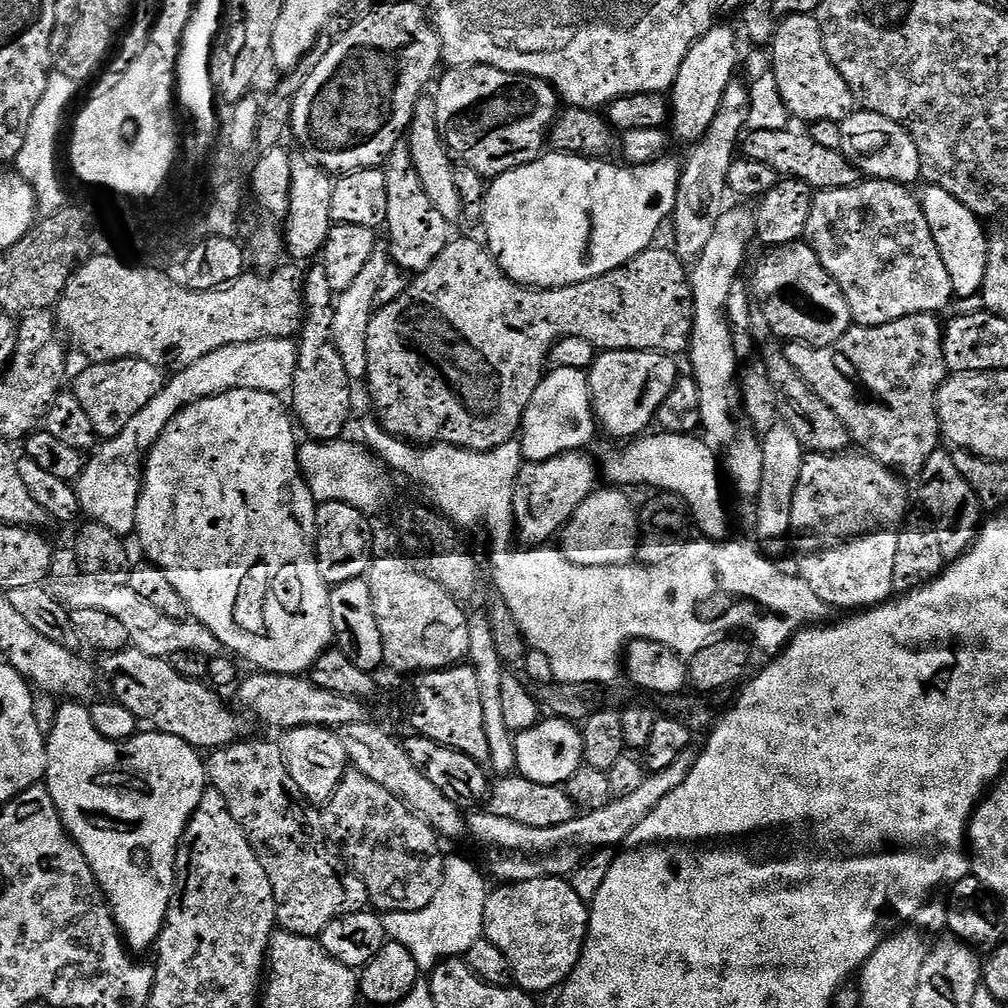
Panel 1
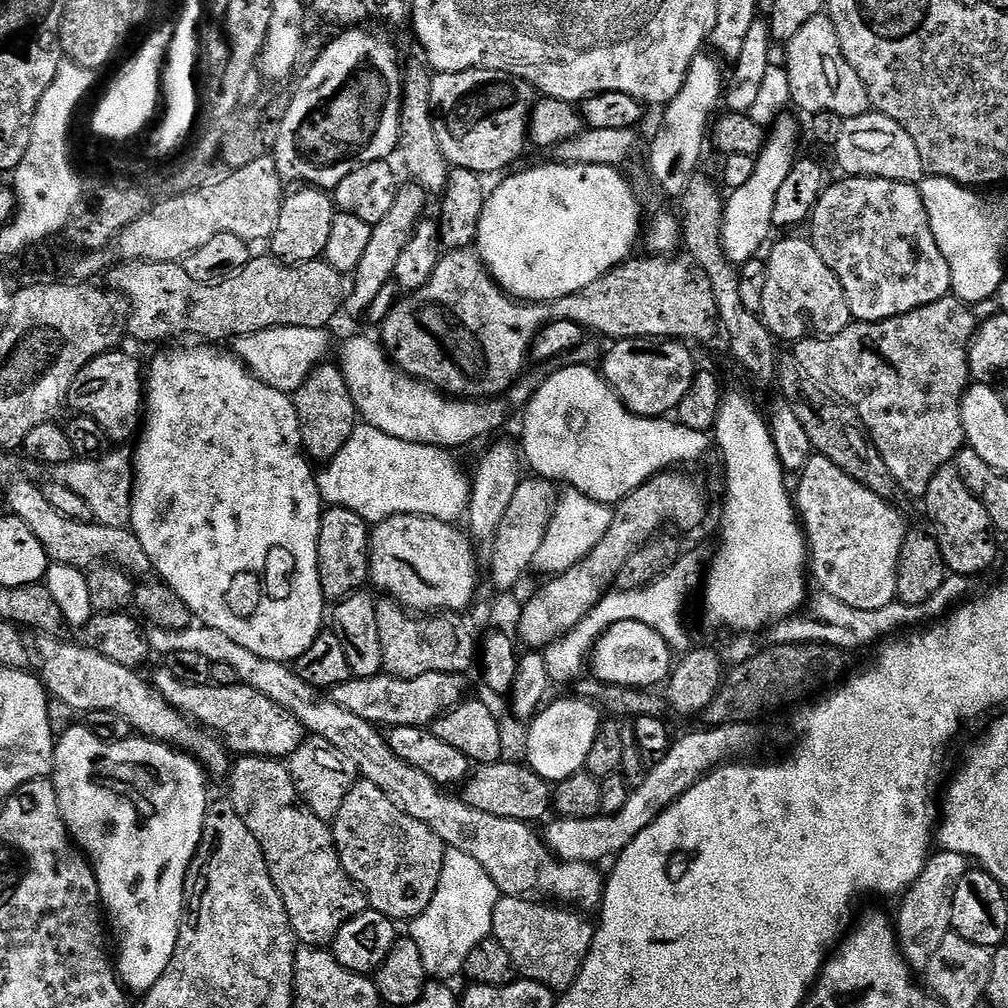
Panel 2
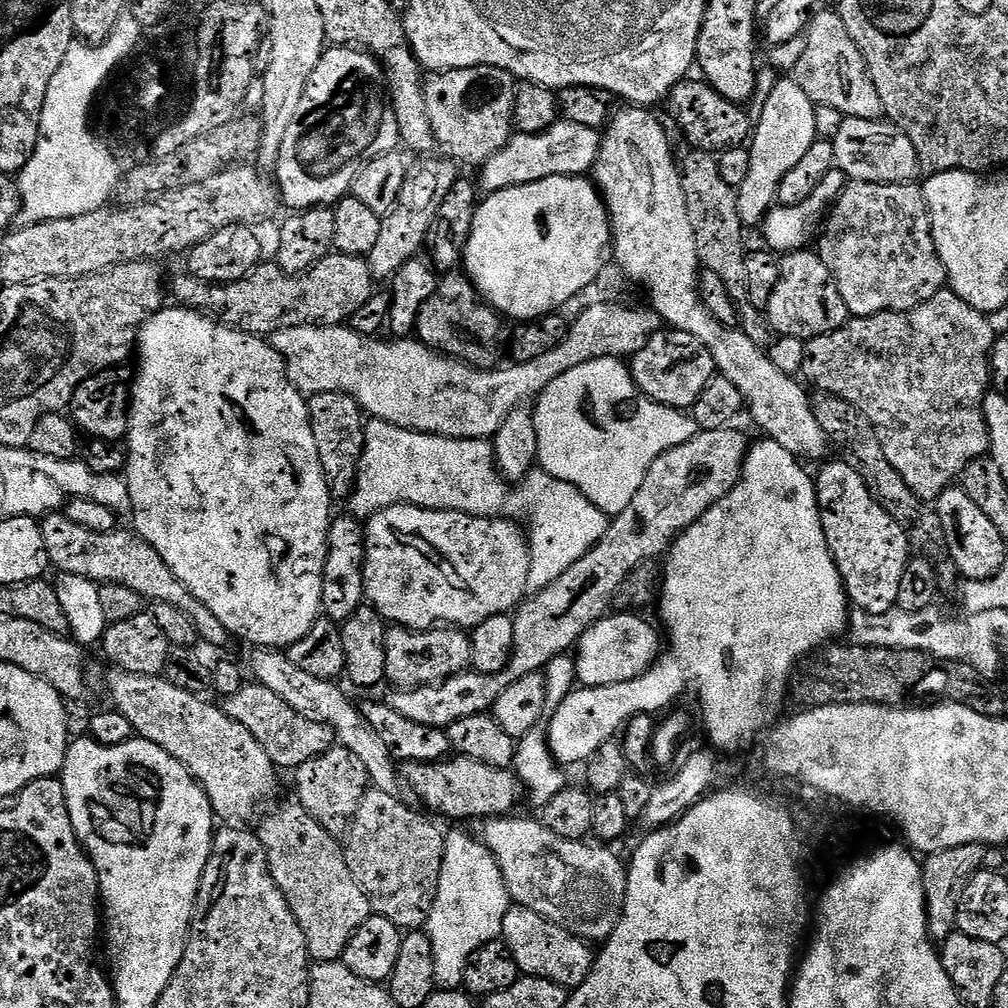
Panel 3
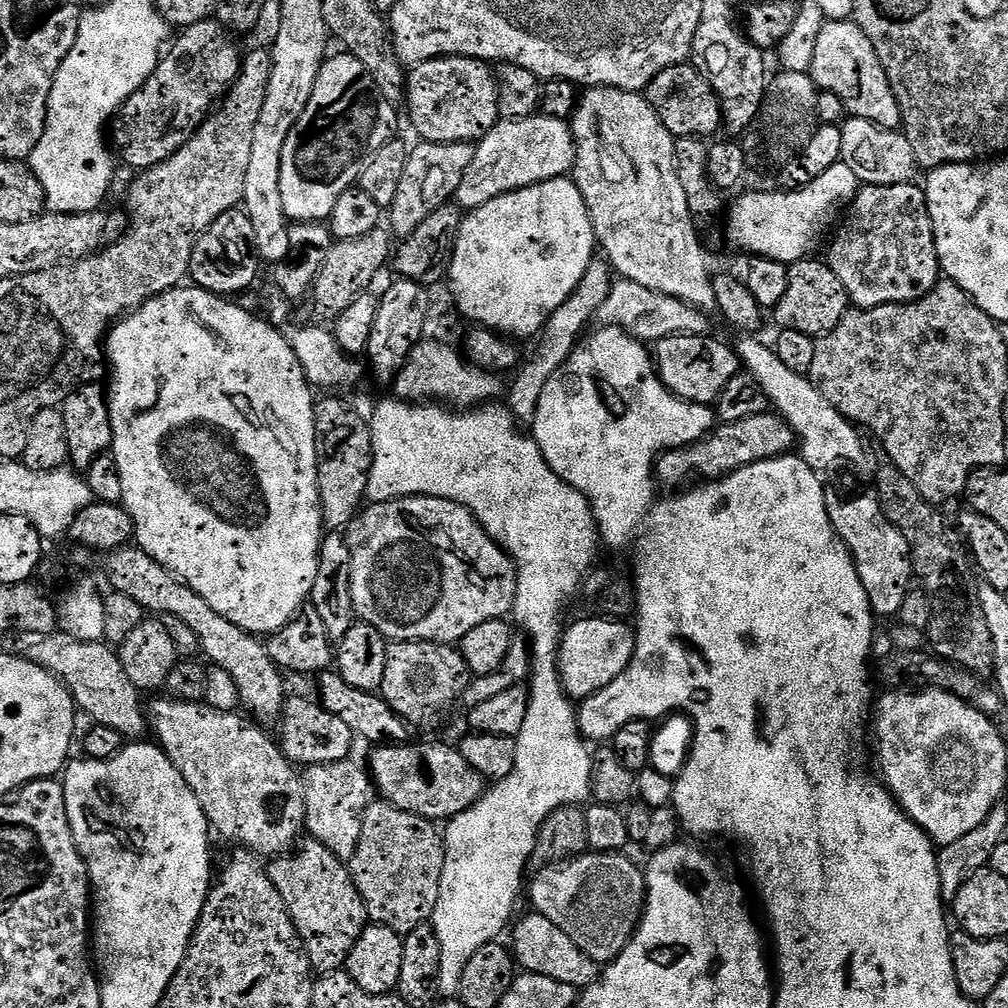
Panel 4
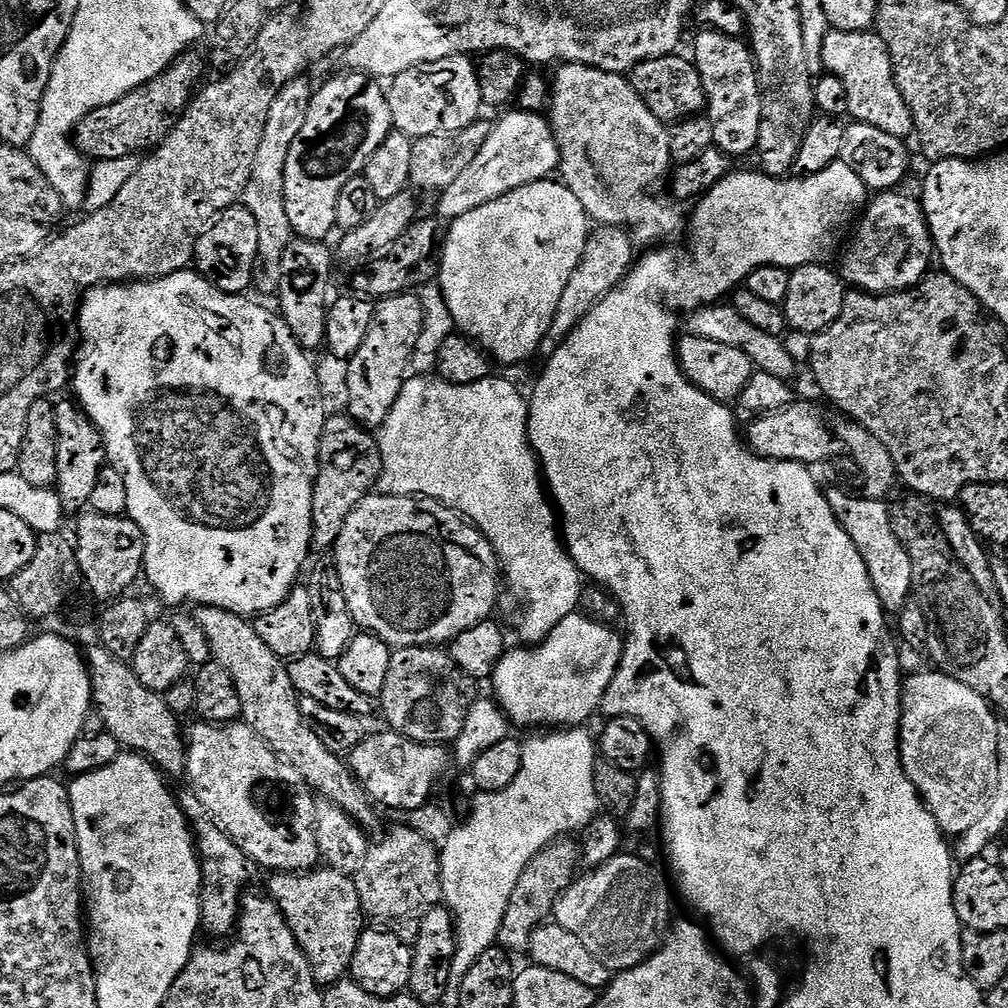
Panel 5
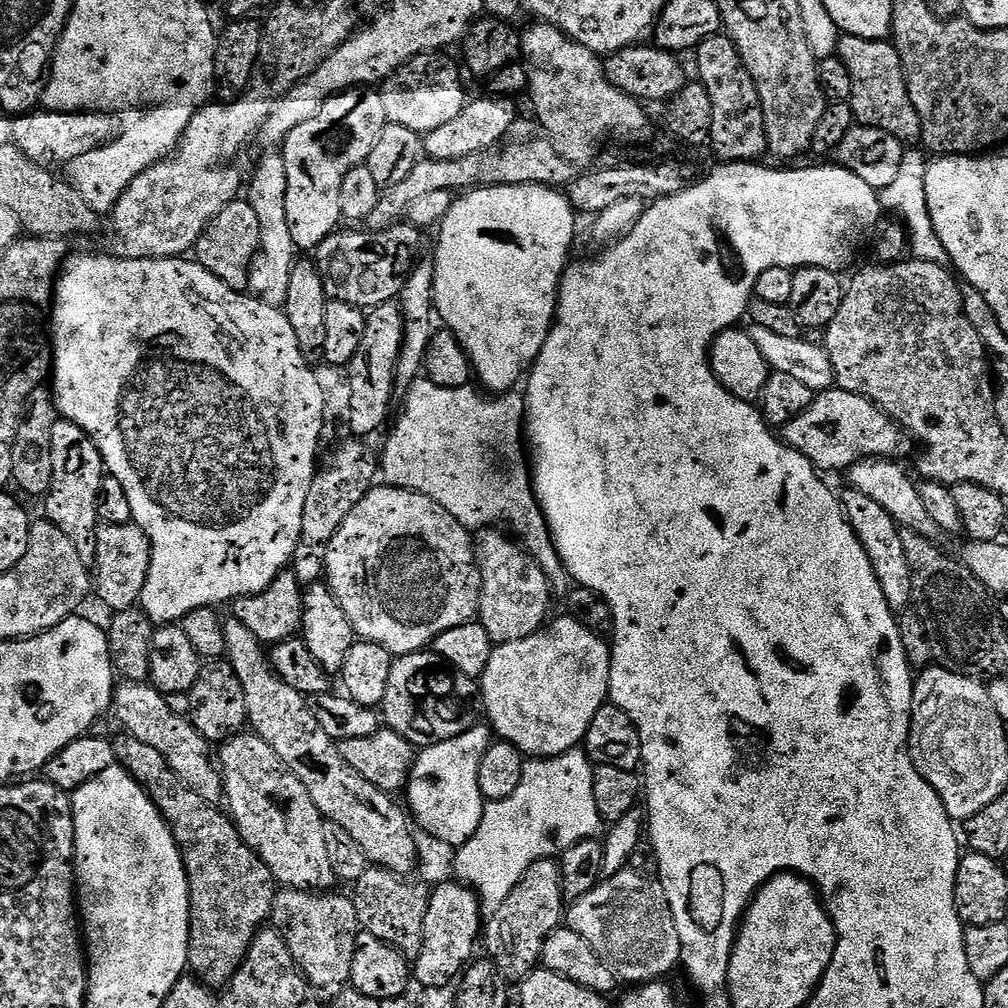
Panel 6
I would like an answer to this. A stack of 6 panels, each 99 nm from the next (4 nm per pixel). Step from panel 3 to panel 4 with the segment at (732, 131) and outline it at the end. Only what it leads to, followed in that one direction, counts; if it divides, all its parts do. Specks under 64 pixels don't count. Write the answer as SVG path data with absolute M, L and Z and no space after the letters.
M691 63L671 64L666 70L662 70L662 74L658 74L648 83L646 98L658 114L662 126L666 126L666 130L670 130L672 136L677 138L685 136L709 138L708 136L712 135L715 137L716 131L721 131L724 111L720 109L720 99L716 97L716 91L710 86L710 82L706 82L706 78L702 78L700 71L692 67Z

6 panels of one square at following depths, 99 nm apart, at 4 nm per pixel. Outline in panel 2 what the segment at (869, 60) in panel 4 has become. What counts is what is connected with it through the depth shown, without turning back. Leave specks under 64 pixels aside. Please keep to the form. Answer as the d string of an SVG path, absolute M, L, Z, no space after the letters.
M825 14L810 18L794 38L786 44L786 69L789 74L791 103L807 114L829 112L845 118L862 116L869 111L868 91L858 78L854 66L846 62L846 54L840 45L838 30L832 17Z

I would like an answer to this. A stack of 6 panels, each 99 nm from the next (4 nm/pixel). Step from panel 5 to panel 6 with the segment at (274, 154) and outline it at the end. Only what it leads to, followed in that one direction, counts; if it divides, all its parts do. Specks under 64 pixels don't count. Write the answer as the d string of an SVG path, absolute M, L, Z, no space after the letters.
M283 155L266 156L261 160L252 185L249 188L247 185L246 199L254 206L260 235L260 251L252 259L248 275L248 292L266 306L283 309L286 293L290 291L290 276L298 259L296 243L290 238L290 222L286 222L286 162Z

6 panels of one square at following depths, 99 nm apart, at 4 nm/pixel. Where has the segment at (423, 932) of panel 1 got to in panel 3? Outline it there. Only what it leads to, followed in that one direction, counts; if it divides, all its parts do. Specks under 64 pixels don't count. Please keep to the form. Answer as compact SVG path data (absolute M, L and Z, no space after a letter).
M449 831L444 838L444 861L442 874L438 878L438 894L434 898L434 906L430 910L426 925L430 946L434 946L434 978L436 987L440 990L456 990L463 985L466 962L470 962L470 954L474 954L478 946L489 944L500 936L502 922L510 907L506 882L494 854L490 854L483 840L472 836L467 836L464 832Z

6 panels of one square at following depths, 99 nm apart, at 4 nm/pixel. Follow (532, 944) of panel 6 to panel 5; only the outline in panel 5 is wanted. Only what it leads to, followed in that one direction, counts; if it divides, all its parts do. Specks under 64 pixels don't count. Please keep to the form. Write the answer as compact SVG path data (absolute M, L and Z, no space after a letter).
M561 838L547 844L537 856L530 858L526 870L522 870L522 878L518 878L518 886L514 886L514 894L510 894L510 906L506 906L500 927L499 947L509 954L527 953L530 938L534 938L534 932L553 919L556 903L577 879L576 867L579 869L581 864L579 843L572 838Z

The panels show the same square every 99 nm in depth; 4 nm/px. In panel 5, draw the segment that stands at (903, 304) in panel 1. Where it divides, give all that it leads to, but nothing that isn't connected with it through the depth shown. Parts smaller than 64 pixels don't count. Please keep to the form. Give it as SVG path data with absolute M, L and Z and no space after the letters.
M884 190L869 199L851 233L852 241L851 236L847 241L848 249L847 244L843 249L844 261L838 271L853 289L873 294L905 292L919 284L933 267L934 245L923 203L900 191L904 190Z

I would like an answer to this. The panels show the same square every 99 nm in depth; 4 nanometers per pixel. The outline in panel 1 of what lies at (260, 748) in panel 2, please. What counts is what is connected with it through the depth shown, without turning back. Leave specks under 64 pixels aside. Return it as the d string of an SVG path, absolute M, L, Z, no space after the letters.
M134 646L122 649L120 652L113 652L107 657L104 664L104 672L116 683L115 699L125 704L132 713L141 721L149 720L153 729L165 732L171 736L177 736L191 744L197 750L223 750L230 744L237 743L245 735L244 720L235 707L228 708L221 693L207 683L191 680L182 674L178 674L176 667L162 656L151 656Z

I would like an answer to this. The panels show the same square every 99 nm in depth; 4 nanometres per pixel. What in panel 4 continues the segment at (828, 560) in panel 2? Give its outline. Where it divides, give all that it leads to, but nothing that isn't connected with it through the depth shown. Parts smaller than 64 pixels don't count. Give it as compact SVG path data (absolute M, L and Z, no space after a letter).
M828 486L825 487L824 497L830 522L841 542L848 547L854 566L858 570L858 578L862 578L862 586L866 586L873 613L880 618L899 617L902 602L906 602L906 594L914 584L912 551L906 538L902 538L899 530L885 518L875 495L856 496L853 500L847 500Z

